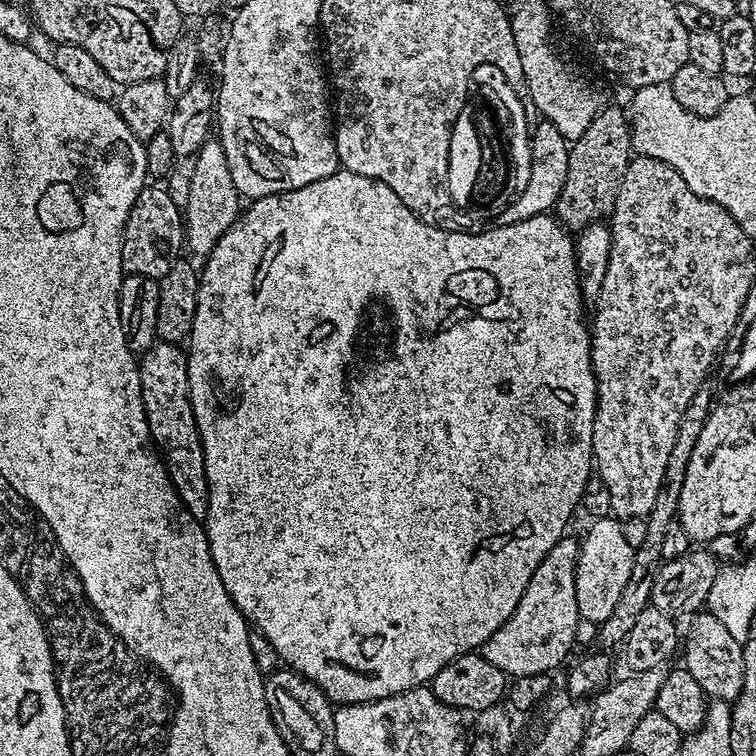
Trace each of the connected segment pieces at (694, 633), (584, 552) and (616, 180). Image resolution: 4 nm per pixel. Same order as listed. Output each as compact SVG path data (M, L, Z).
M700 610L691 617L692 625L688 628L688 645L683 645L683 667L694 676L694 682L702 686L704 695L712 700L727 700L735 702L740 697L742 682L744 681L744 650L741 641L735 640L714 618L714 614L707 610Z
M608 516L594 521L588 533L582 536L574 578L574 594L578 598L580 619L589 620L597 626L606 622L614 612L622 590L630 579L631 568L638 564L637 558L632 557L635 556L633 548L626 542L621 521Z
M601 107L596 113L594 122L586 126L586 134L582 134L568 149L568 169L566 182L562 186L562 194L558 194L554 215L569 233L579 234L584 229L611 217L612 207L616 205L618 190L622 178L628 169L630 153L632 152L632 126L627 111L620 108Z

